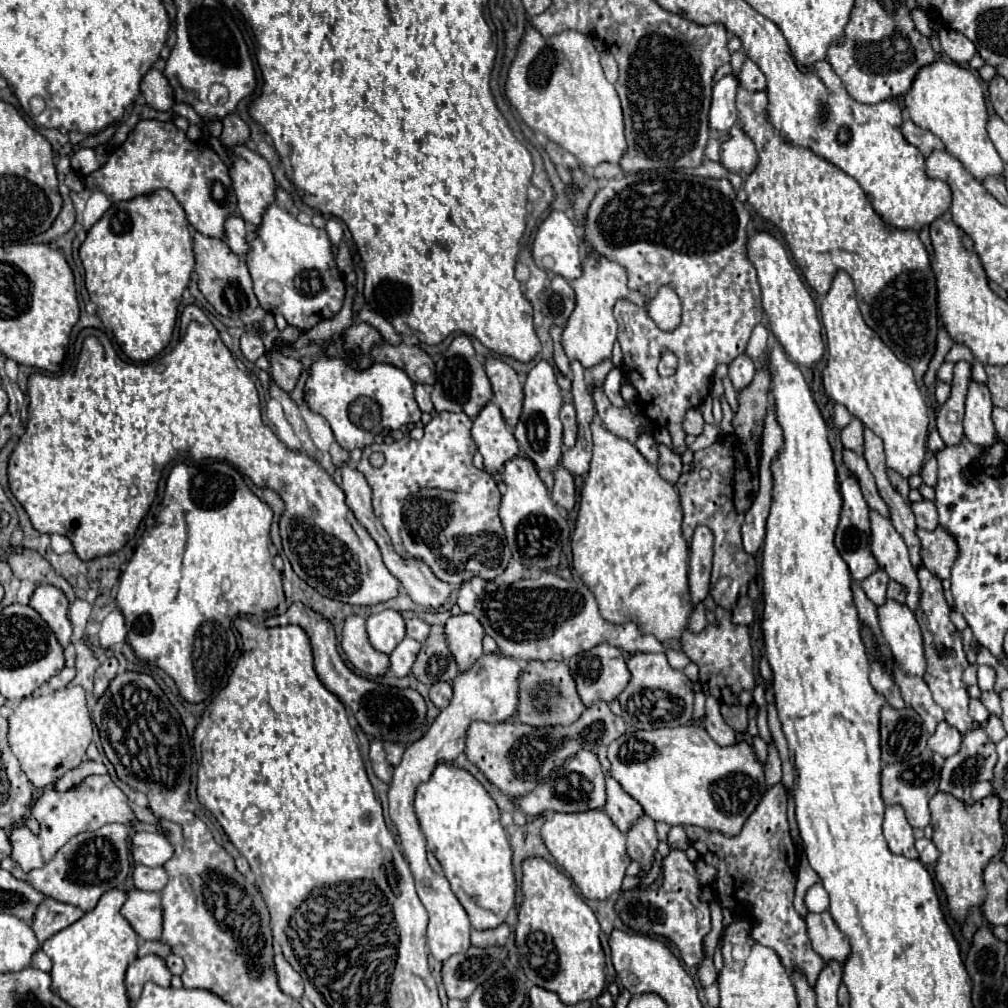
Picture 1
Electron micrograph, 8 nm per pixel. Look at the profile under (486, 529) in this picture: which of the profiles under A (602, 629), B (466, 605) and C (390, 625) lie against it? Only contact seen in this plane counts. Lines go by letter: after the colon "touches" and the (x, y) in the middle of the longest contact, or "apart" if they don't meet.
A: touches (492, 580)
B: touches (465, 584)
C: apart

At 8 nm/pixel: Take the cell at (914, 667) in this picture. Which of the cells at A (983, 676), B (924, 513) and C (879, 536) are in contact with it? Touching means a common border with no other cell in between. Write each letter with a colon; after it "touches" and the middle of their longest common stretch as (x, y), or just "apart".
A: apart
B: apart
C: touches (909, 609)

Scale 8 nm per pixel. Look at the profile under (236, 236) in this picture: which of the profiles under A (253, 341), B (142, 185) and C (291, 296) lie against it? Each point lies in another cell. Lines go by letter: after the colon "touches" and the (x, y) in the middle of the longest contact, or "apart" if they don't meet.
A: apart
B: touches (224, 225)
C: touches (249, 250)

